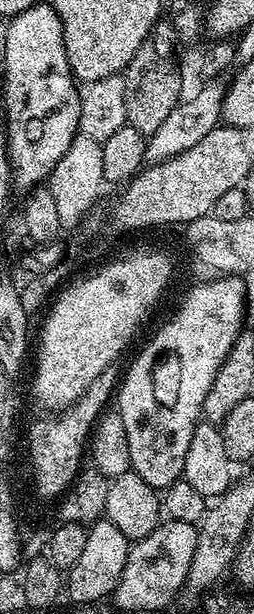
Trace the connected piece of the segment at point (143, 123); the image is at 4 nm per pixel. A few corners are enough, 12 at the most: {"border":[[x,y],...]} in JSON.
{"border":[[145,39],[122,73],[126,125],[148,136],[181,100],[175,60]]}

